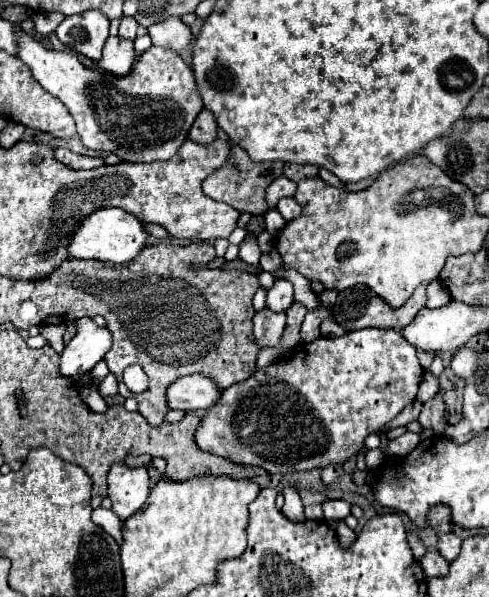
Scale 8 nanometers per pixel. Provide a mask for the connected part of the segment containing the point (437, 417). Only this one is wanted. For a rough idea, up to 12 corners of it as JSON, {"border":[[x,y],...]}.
{"border":[[437,394],[423,404],[419,422],[423,428],[443,432],[445,402]]}

